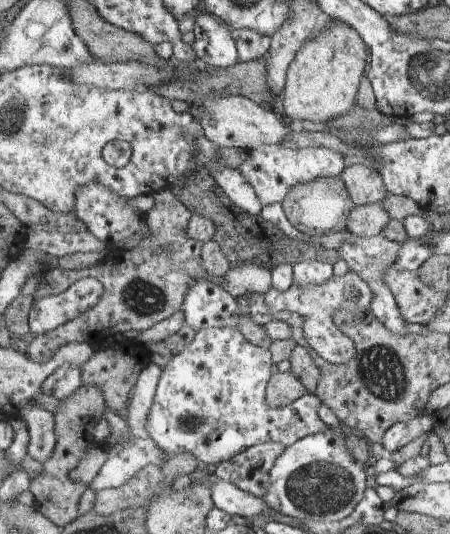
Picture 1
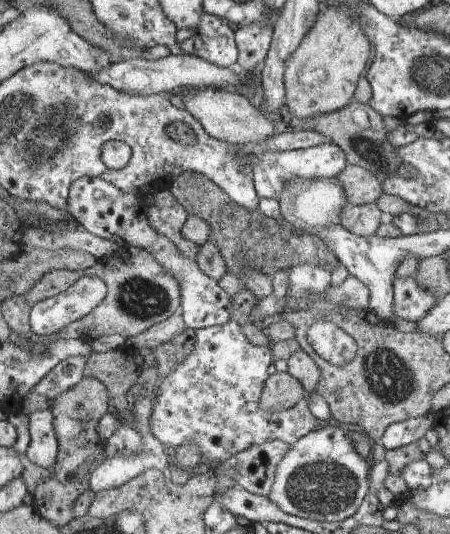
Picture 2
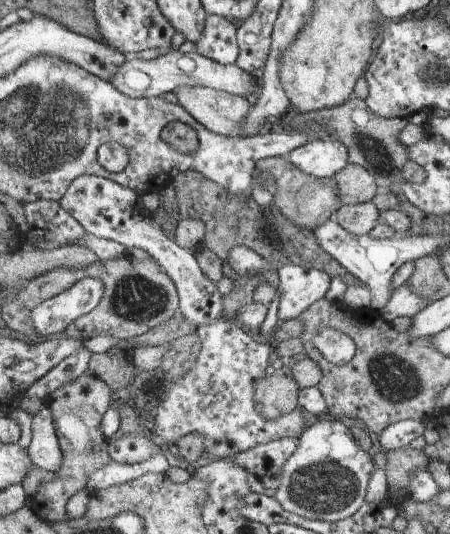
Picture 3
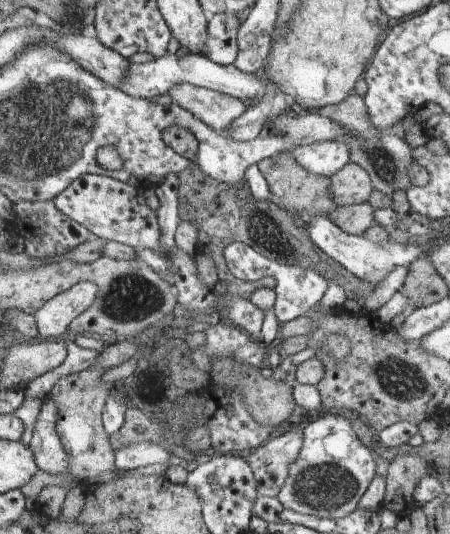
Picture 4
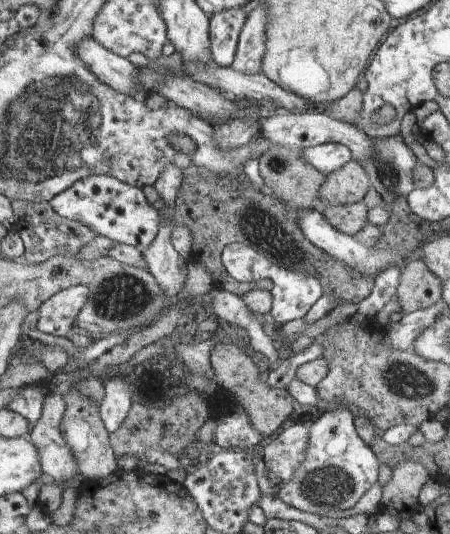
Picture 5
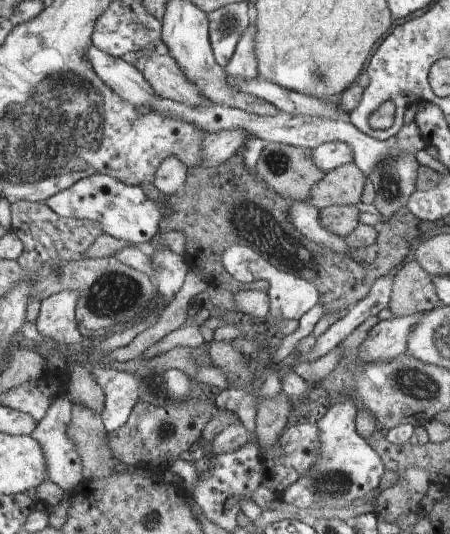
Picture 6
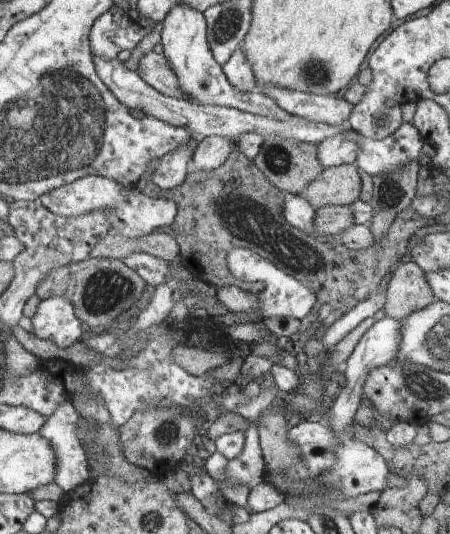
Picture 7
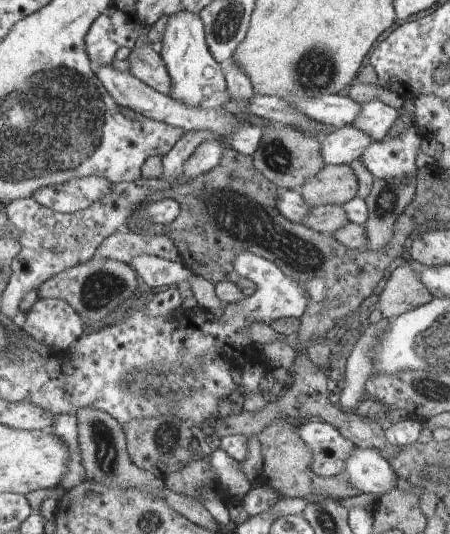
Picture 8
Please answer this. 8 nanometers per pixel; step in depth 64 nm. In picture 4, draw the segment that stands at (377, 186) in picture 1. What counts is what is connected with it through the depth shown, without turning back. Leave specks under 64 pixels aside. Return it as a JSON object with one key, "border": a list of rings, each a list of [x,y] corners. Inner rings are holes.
{"border":[[[351,162],[331,176],[333,200],[340,206],[367,202],[374,189],[372,175],[361,164]]]}

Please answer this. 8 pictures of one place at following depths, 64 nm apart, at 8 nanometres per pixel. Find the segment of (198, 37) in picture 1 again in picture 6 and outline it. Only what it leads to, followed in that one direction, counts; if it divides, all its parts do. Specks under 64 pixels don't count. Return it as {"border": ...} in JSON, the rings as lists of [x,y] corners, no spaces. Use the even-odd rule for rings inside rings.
{"border":[[[249,1],[233,2],[217,8],[208,14],[210,22],[210,41],[216,61],[226,67],[236,53],[241,38],[252,25],[249,15]]]}

